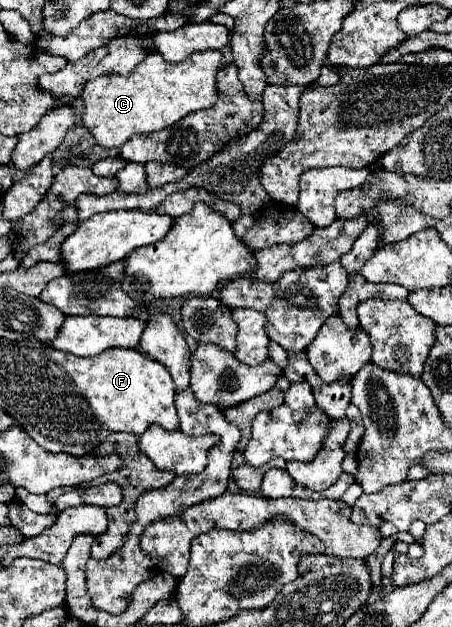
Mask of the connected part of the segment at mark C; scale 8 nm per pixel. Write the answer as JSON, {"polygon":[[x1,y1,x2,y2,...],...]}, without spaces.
{"polygon":[[202,51,180,63,168,63,162,55,150,53,128,75,106,75,88,81,80,95,84,105,82,127,90,131,100,147,114,149,134,135,162,131,192,111,212,107,218,97,216,73,220,57,220,51]]}

